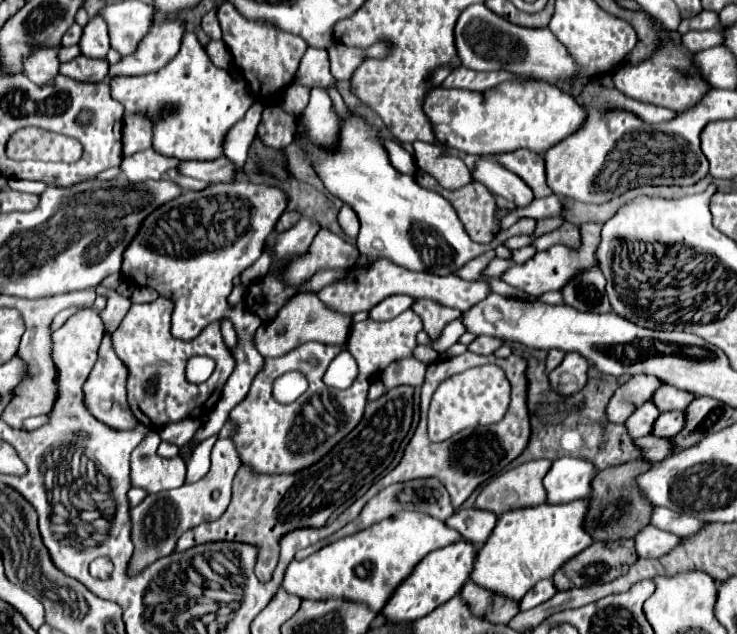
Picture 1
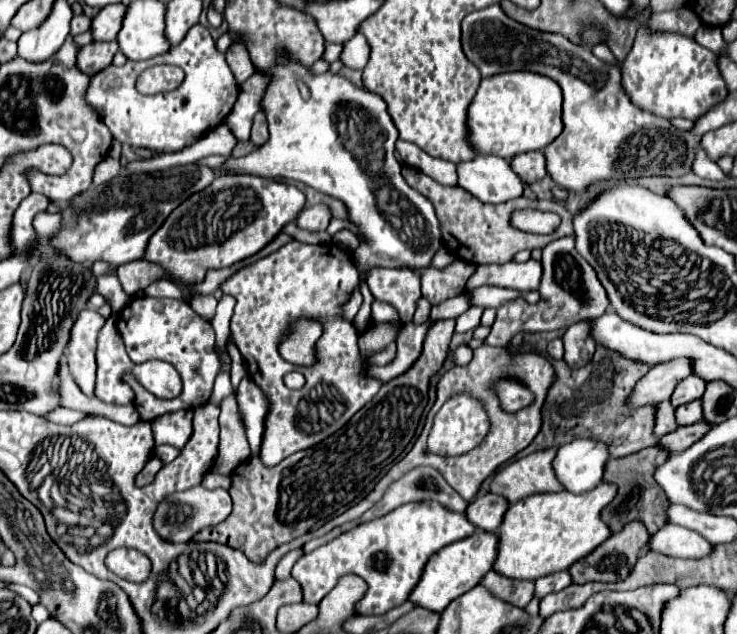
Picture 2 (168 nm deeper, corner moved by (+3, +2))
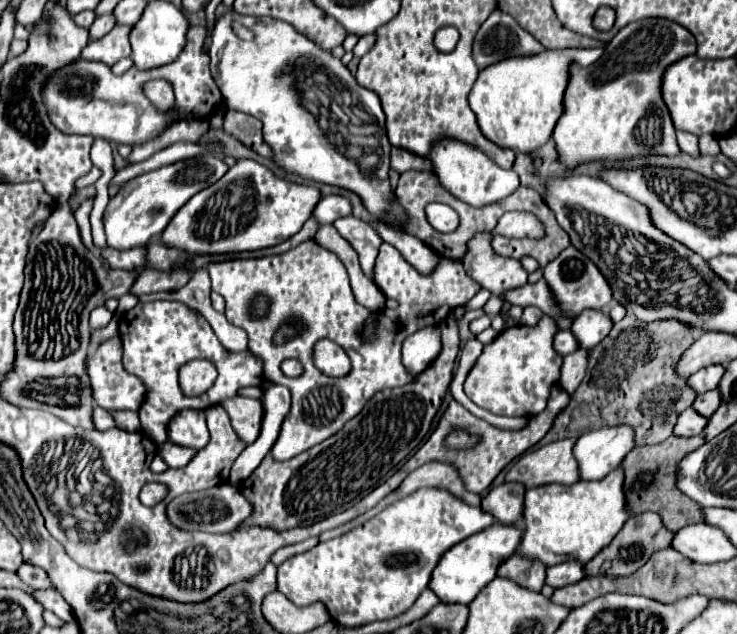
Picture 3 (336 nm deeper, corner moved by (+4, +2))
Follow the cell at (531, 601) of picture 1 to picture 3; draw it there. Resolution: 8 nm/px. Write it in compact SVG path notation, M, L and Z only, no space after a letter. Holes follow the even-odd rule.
M564 561L560 565L546 569L546 585L554 587L554 589L572 585L572 583L580 581L582 577L584 577L584 571L582 571L582 563L578 563L578 561Z

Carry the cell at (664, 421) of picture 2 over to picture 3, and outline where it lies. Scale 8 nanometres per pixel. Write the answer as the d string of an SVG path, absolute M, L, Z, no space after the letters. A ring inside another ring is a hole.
M688 407L684 413L680 413L676 425L674 425L674 435L676 437L694 437L694 435L700 435L706 427L708 419L698 415L692 407Z

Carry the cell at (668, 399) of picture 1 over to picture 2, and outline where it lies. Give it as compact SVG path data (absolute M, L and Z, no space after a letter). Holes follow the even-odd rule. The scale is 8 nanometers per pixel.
M689 375L687 379L683 379L679 385L677 385L677 389L673 391L673 397L671 397L671 403L675 405L675 407L679 407L679 405L685 405L685 403L689 403L689 401L695 401L695 399L701 399L703 397L703 393L705 393L705 379L701 379L699 375Z

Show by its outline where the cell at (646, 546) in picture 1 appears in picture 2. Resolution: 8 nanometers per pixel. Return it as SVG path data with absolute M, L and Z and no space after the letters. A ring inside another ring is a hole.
M669 523L651 537L651 549L669 557L703 559L713 551L713 543L709 543L693 529Z

